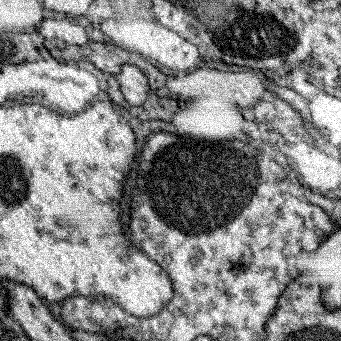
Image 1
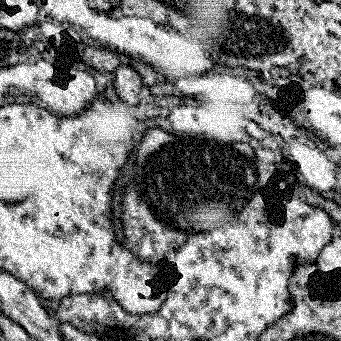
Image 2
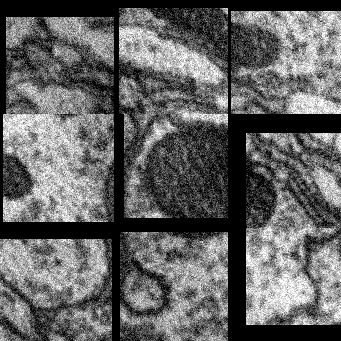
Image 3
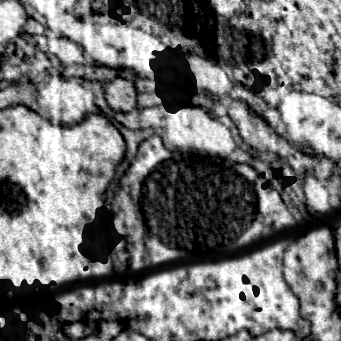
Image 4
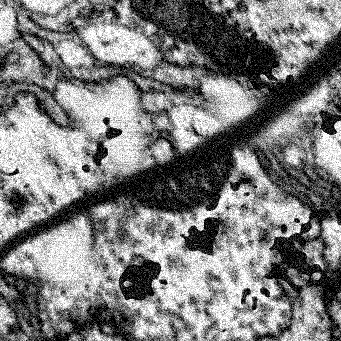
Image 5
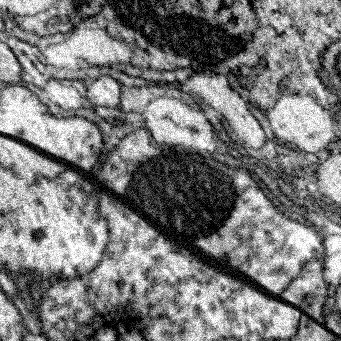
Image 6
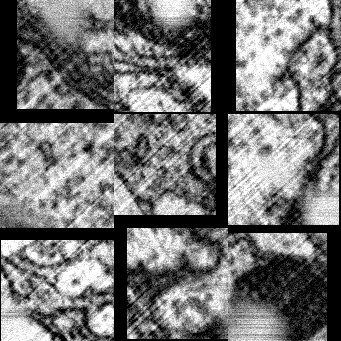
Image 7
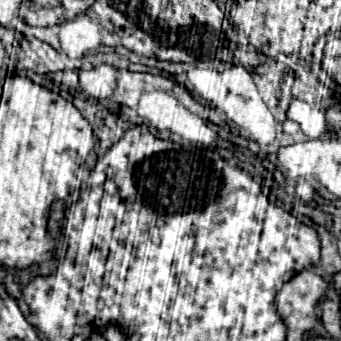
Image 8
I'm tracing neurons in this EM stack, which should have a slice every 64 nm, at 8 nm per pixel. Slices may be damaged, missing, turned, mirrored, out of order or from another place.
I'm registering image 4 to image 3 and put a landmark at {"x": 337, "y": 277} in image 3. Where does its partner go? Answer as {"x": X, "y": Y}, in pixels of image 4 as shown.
{"x": 316, "y": 284}

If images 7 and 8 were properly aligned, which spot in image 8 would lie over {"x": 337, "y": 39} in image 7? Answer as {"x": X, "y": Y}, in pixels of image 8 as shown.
{"x": 329, "y": 269}

